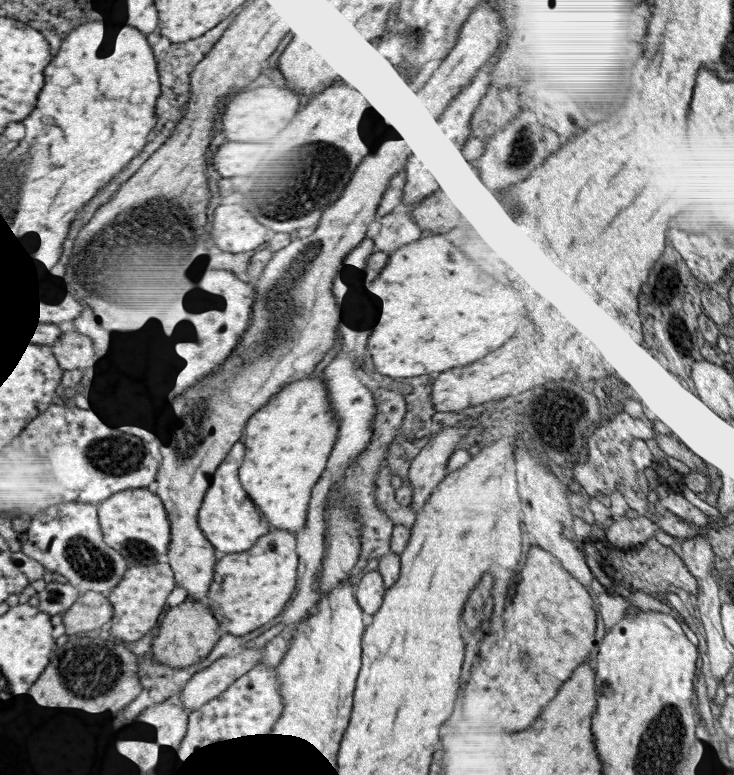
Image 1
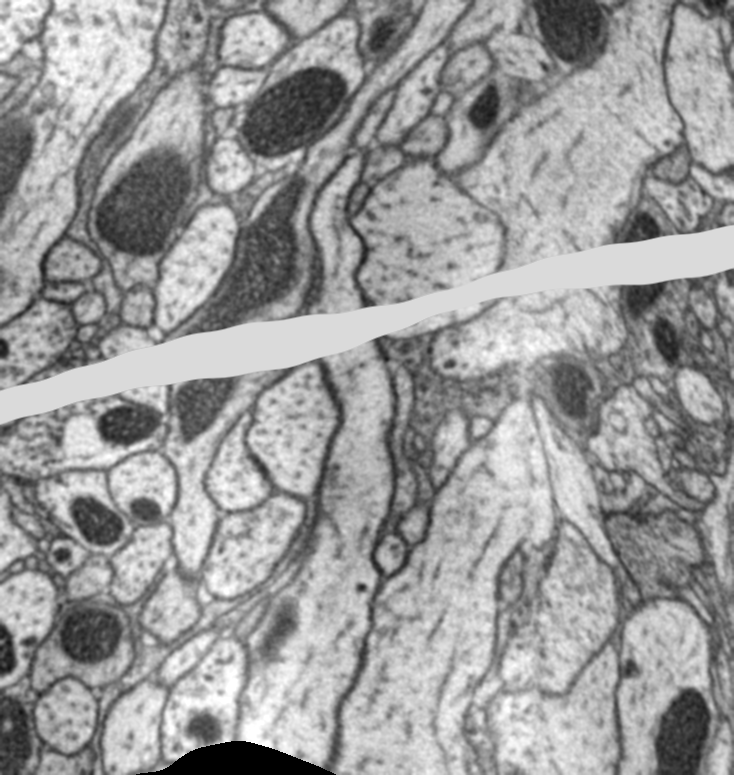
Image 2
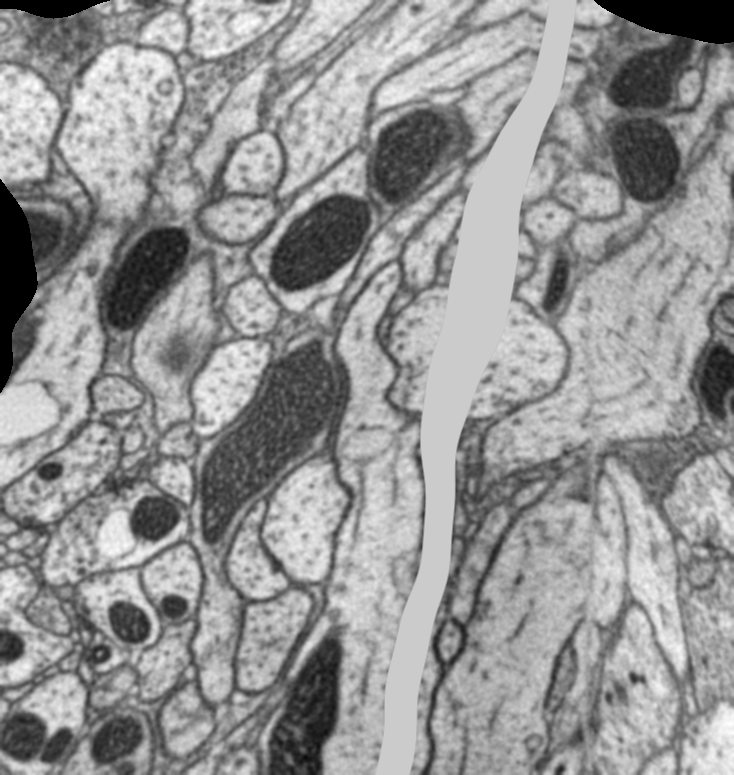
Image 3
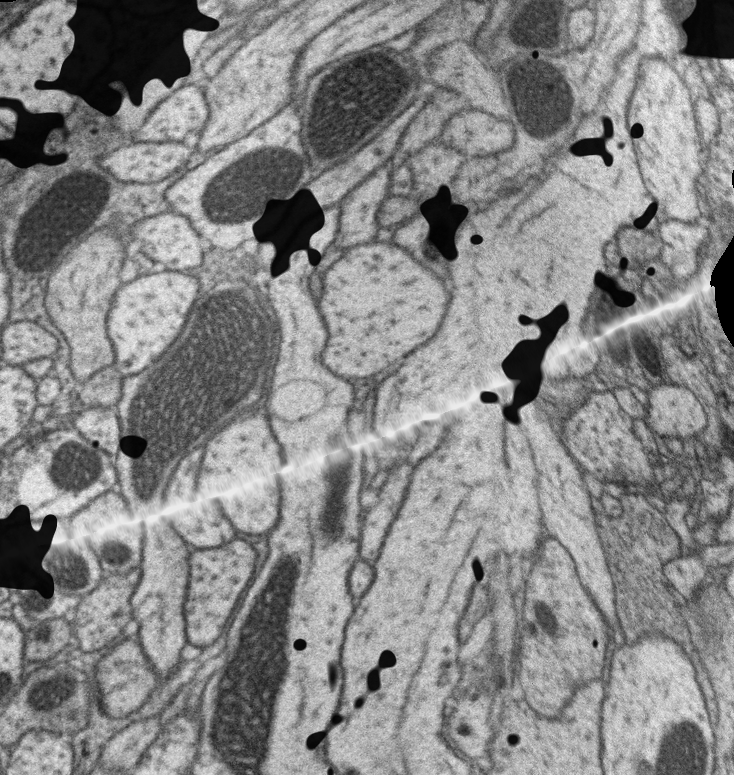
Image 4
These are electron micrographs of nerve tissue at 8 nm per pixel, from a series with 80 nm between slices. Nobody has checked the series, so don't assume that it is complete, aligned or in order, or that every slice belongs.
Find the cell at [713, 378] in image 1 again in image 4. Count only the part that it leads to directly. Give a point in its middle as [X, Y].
[675, 411]

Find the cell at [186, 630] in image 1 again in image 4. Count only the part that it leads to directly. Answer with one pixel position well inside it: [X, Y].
[124, 678]

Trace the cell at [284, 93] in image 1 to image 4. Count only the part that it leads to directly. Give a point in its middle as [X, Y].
[186, 110]

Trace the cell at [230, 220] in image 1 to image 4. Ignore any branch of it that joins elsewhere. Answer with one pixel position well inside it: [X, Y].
[167, 239]

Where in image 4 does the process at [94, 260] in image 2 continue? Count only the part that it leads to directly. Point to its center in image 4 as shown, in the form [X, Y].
[22, 343]

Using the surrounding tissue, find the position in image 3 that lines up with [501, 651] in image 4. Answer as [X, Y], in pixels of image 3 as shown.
[582, 728]

